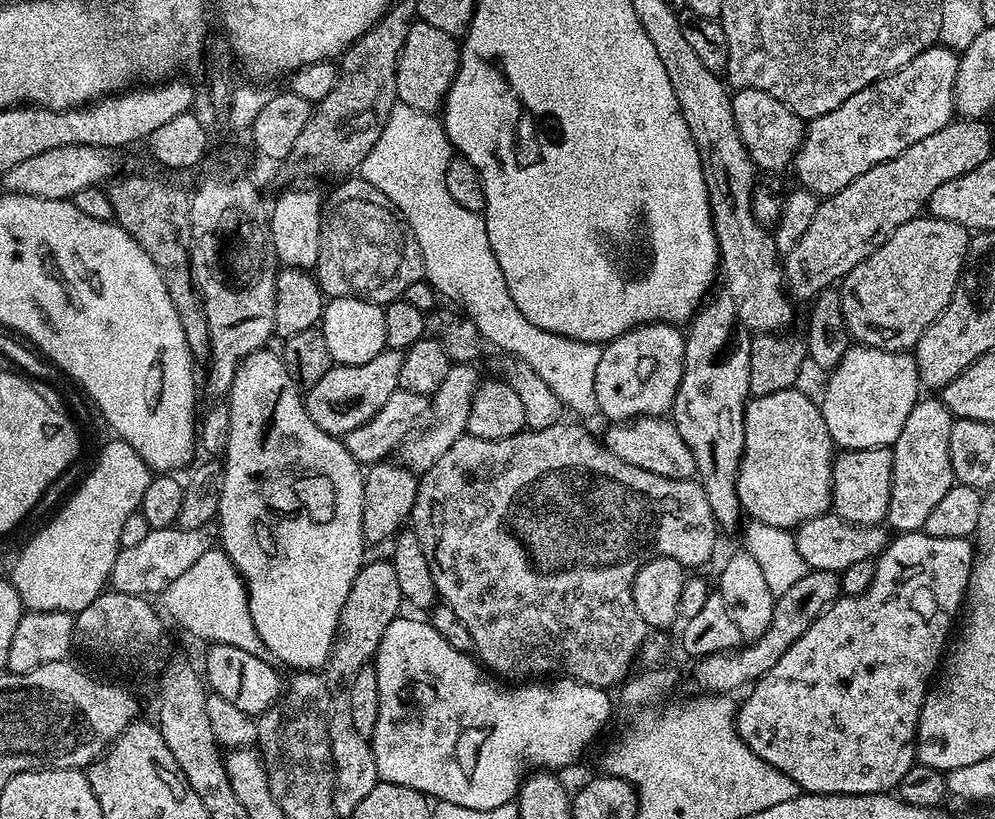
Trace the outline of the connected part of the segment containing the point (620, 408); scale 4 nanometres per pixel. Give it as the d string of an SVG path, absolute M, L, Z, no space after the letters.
M640 324L603 345L598 370L594 370L594 394L599 415L604 415L608 422L631 422L646 416L663 417L671 409L682 382L684 337L685 333L674 324Z

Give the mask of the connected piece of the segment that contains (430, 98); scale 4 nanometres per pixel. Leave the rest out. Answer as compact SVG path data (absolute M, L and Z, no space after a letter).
M413 22L406 42L396 60L396 99L414 110L439 113L448 97L450 86L460 65L460 44L457 37L423 22Z

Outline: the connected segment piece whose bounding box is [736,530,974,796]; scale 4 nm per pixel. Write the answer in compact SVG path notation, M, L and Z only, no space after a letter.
M923 530L902 532L895 538L889 539L884 551L875 557L876 569L874 570L874 582L870 582L870 590L866 590L866 594L841 595L837 598L814 621L810 630L806 630L806 634L802 634L802 638L798 638L798 642L794 642L794 646L790 646L790 650L786 650L786 654L782 654L782 658L774 662L772 669L751 685L752 693L745 698L744 704L742 700L736 710L736 729L742 742L746 742L746 746L750 746L754 754L758 754L758 758L782 770L782 774L790 777L804 794L813 792L819 796L879 796L899 789L902 778L906 778L912 765L917 763L916 735L922 706L928 696L929 687L941 667L942 657L949 647L948 635L952 632L952 623L955 622L959 612L961 615L962 605L965 603L968 591L968 579L972 573L973 555L974 544L971 539L934 538L927 536Z

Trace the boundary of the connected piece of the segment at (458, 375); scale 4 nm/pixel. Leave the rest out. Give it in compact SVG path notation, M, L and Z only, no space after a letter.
M475 363L452 364L449 367L442 386L438 386L438 390L430 397L432 425L429 428L421 427L398 449L398 460L404 467L411 468L417 474L423 474L426 470L430 470L430 466L434 466L434 462L438 462L438 458L442 458L442 454L446 454L446 450L450 450L450 446L454 446L454 442L458 442L460 436L467 433L472 399L482 383L482 375L480 376L476 367Z

